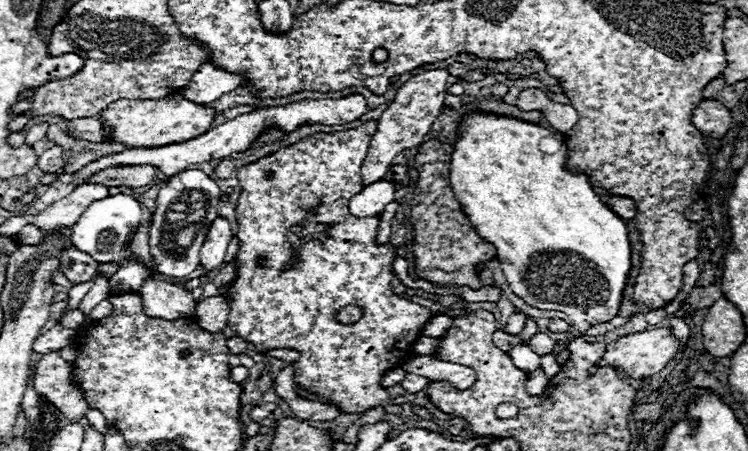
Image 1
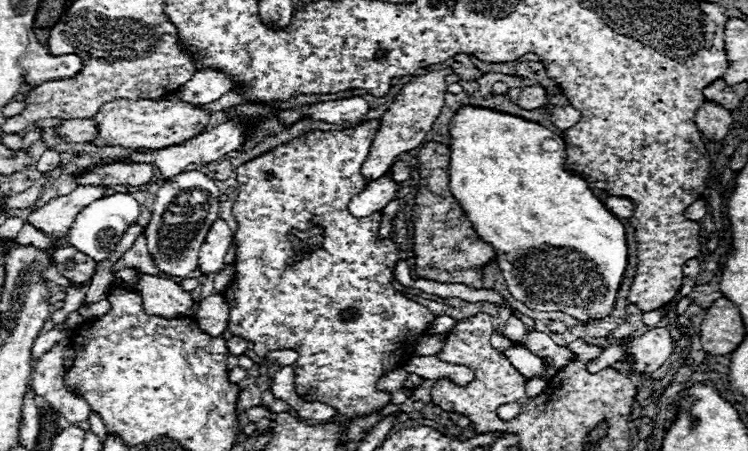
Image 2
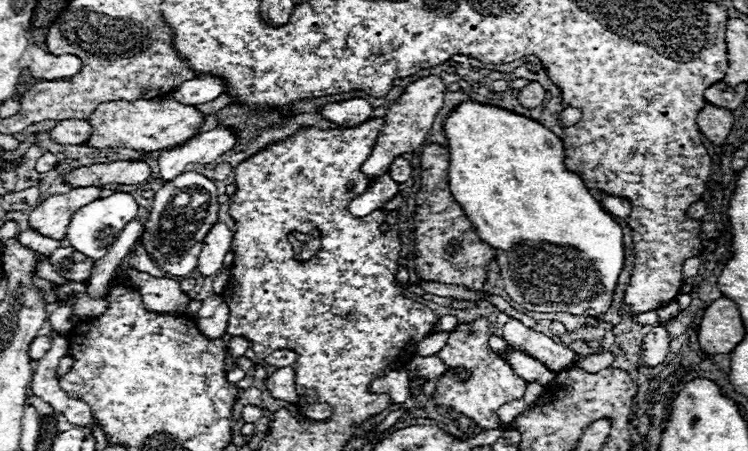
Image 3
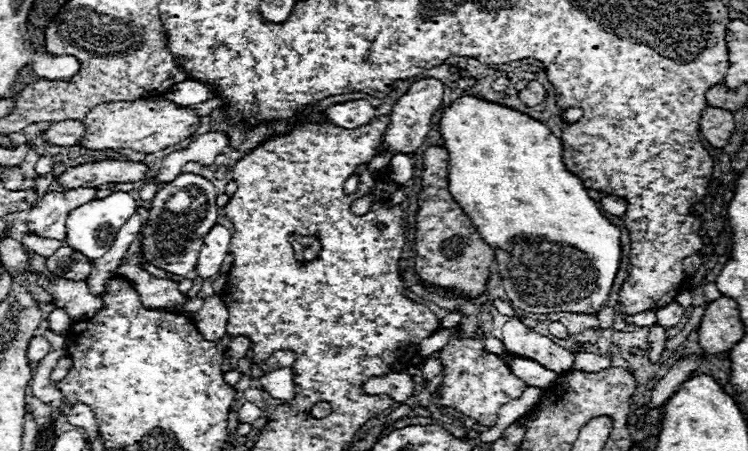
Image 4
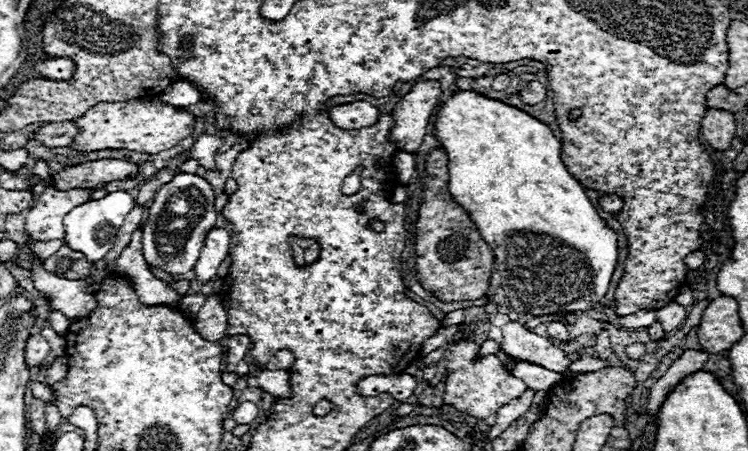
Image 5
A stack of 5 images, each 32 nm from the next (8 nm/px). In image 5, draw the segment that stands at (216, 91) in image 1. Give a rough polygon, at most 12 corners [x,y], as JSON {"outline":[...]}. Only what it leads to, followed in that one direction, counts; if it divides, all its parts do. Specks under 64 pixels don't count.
{"outline":[[176,82],[160,92],[160,102],[186,108],[202,94],[188,82]]}

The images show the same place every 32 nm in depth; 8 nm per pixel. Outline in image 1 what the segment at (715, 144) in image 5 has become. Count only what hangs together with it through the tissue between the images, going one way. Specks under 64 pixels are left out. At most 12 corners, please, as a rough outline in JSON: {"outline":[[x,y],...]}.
{"outline":[[704,98],[692,116],[708,138],[732,128],[730,110]]}

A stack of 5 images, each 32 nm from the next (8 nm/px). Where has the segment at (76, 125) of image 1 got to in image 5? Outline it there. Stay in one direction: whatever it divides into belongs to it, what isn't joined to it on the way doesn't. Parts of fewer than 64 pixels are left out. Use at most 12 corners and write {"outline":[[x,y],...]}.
{"outline":[[70,120],[44,124],[34,138],[48,148],[64,148],[78,128]]}

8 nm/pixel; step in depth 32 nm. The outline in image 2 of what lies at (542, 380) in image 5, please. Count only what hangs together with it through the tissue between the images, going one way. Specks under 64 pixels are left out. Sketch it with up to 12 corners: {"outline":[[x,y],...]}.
{"outline":[[522,346],[504,354],[526,380],[546,374],[542,360]]}

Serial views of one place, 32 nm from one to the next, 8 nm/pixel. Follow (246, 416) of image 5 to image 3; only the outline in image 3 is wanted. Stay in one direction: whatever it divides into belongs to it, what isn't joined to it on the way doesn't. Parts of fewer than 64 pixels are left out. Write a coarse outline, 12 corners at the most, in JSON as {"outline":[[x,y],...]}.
{"outline":[[248,404],[242,408],[244,422],[256,422],[266,416],[262,408]]}

